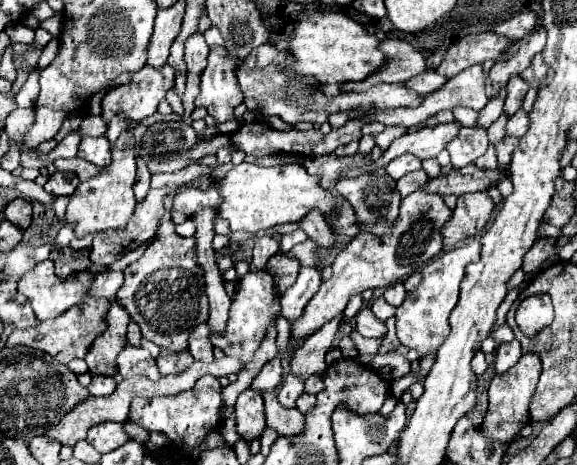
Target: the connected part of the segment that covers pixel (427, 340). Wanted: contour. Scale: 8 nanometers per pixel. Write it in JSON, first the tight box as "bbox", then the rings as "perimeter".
{"bbox":[396,238,482,356],"perimeter":[[[472,238],[468,242],[458,244],[454,250],[436,256],[434,260],[430,260],[426,268],[422,268],[422,282],[418,284],[416,290],[406,294],[404,304],[398,306],[396,310],[396,332],[398,340],[404,346],[416,348],[418,354],[424,356],[432,350],[438,350],[444,344],[446,336],[450,334],[448,316],[458,302],[460,282],[466,276],[466,266],[470,262],[480,260],[480,246],[482,246],[480,238]]]}

